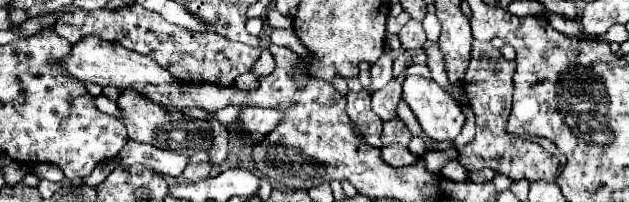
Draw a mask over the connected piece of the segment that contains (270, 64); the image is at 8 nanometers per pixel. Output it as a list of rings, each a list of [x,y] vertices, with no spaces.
[[[262,46],[262,56],[260,60],[254,64],[254,70],[252,70],[256,76],[266,76],[266,74],[272,74],[274,72],[274,56],[270,54],[270,50],[266,46]]]

